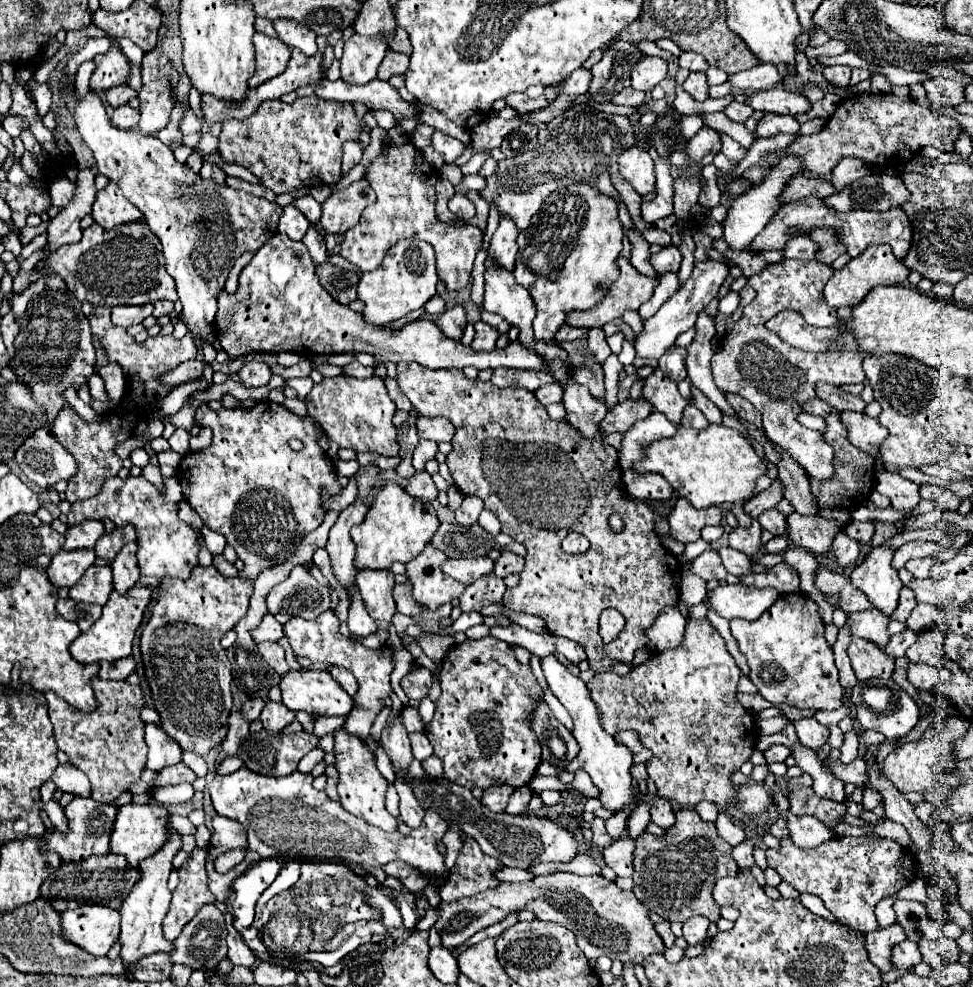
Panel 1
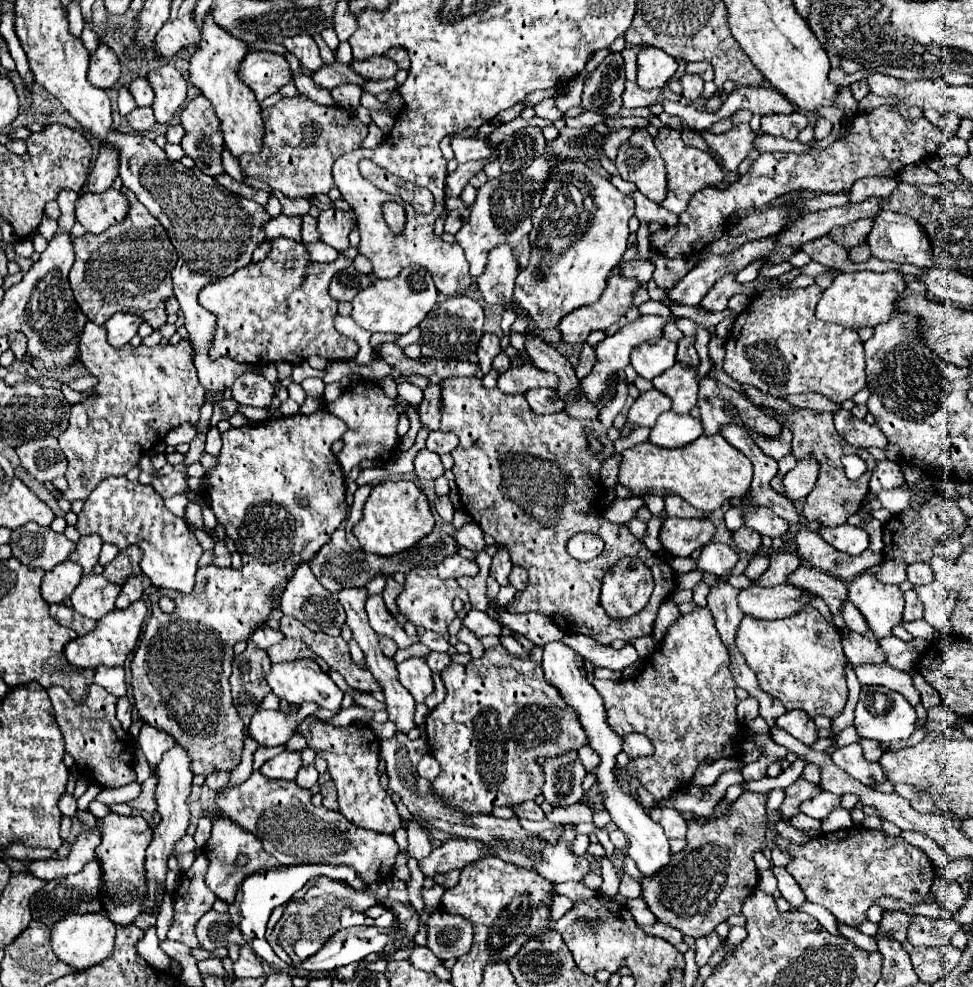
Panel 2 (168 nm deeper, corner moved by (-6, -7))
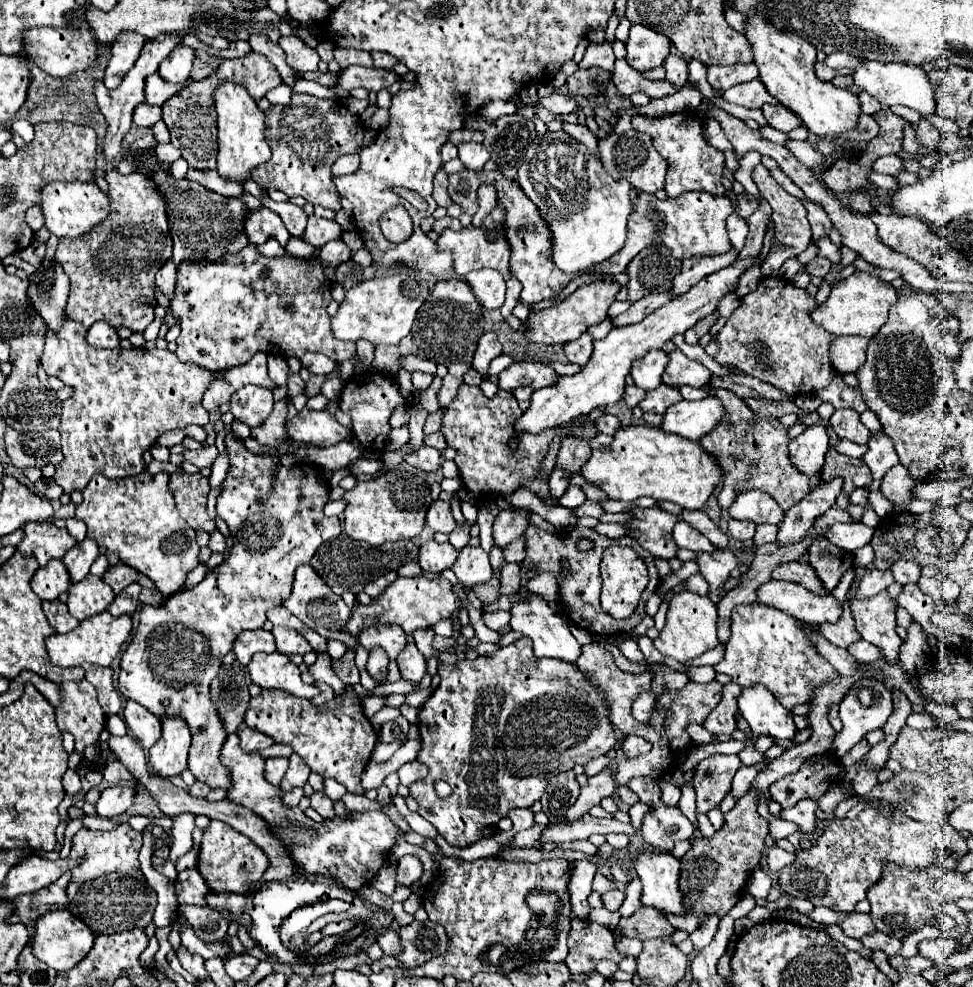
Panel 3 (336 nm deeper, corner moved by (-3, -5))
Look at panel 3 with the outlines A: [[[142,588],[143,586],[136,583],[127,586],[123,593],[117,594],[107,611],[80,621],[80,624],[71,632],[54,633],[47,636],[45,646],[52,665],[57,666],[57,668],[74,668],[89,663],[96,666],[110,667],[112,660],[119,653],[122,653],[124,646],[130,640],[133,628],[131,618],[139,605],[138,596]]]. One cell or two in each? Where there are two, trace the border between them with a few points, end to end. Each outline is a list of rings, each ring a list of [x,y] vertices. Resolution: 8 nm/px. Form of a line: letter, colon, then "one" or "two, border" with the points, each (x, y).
A: two, border (107, 612), (113, 616), (123, 614), (131, 616)

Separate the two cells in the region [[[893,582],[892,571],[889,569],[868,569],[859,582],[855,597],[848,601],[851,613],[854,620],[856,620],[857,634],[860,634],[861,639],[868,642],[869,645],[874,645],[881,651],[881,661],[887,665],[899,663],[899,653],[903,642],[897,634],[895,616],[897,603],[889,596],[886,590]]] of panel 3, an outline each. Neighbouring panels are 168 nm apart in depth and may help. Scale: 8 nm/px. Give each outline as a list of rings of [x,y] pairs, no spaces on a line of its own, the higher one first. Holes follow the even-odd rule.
[[[868,569],[859,582],[858,590],[855,591],[855,598],[859,598],[860,601],[863,601],[865,598],[876,597],[878,593],[883,593],[893,582],[892,571],[889,569]]]
[[[887,590],[878,593],[876,597],[865,598],[860,601],[859,598],[852,597],[850,603],[851,613],[856,620],[857,634],[869,645],[876,646],[881,651],[881,661],[887,665],[899,663],[899,653],[903,640],[897,634],[896,607],[897,603],[892,599]]]

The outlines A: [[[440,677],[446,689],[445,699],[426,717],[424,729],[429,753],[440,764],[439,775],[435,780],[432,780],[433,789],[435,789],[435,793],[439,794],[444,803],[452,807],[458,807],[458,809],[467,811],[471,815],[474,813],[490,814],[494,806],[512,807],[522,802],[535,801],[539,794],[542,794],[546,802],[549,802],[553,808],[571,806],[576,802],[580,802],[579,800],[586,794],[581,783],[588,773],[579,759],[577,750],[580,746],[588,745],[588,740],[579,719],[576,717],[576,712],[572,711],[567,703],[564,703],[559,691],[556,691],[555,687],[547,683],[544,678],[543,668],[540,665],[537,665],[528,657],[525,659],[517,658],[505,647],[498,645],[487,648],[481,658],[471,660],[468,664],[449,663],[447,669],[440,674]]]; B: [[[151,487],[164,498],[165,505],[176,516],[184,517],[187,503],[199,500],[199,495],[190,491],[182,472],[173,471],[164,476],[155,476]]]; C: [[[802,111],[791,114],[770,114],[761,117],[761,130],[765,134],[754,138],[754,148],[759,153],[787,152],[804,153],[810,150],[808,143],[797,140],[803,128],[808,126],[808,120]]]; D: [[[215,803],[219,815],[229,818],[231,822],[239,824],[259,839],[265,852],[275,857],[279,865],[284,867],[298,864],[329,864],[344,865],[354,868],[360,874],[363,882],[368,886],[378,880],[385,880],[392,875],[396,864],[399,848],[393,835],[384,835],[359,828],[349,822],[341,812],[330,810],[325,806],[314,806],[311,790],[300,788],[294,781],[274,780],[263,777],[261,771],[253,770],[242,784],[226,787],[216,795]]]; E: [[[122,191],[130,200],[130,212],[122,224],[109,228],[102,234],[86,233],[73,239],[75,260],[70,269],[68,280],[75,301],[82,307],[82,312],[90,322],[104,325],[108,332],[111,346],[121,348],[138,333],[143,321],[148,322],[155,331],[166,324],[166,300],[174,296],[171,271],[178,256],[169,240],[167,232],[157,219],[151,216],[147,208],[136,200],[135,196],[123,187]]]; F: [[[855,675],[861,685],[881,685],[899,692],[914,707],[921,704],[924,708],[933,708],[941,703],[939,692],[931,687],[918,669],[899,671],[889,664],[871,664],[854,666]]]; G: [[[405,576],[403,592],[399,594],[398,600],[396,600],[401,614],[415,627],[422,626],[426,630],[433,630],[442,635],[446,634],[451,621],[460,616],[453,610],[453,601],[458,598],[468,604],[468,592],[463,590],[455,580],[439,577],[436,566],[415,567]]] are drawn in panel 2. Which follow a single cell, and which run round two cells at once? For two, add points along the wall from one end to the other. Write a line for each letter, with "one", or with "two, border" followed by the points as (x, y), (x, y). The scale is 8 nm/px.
A: two, border (576, 750), (570, 749), (558, 755), (553, 755), (541, 764), (543, 769), (542, 793)
B: two, border (164, 499), (178, 491), (186, 490), (191, 499)
C: two, border (765, 134), (781, 136), (796, 140)
D: one
E: two, border (144, 320), (135, 313), (118, 311), (104, 324)
F: two, border (906, 670), (912, 677), (913, 685), (919, 692), (921, 701)
G: one

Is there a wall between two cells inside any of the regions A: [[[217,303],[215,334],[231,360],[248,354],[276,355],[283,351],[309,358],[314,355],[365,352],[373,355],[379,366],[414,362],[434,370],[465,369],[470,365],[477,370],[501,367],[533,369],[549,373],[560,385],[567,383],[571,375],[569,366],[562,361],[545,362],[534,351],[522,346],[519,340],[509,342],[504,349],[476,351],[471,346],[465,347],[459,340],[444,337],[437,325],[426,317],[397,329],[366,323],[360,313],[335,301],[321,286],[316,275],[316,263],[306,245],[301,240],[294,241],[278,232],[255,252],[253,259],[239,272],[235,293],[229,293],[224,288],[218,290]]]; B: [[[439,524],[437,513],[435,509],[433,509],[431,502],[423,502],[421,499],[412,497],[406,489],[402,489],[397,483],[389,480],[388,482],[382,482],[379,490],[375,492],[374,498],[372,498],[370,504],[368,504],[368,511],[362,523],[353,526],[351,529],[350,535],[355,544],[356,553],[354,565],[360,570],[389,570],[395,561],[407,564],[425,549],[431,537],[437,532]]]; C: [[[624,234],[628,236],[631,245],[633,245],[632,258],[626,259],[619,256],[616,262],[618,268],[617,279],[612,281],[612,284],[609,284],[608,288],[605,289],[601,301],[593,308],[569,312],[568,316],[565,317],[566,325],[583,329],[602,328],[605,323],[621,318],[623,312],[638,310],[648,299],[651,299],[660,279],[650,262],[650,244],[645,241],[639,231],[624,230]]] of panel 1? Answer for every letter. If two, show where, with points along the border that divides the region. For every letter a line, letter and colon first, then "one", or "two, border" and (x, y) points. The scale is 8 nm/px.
A: one
B: one
C: two, border (631, 259), (631, 263), (640, 272), (647, 276), (658, 277)

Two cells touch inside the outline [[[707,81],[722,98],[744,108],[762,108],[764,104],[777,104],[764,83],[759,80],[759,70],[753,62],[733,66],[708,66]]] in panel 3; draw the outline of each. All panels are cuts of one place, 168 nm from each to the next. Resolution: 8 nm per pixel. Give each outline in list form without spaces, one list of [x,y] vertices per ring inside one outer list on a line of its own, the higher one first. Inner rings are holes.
[[[753,62],[738,63],[733,66],[708,66],[707,81],[720,94],[731,86],[759,78],[759,70]]]
[[[759,78],[731,86],[722,93],[722,98],[728,103],[749,109],[762,108],[766,103],[777,104],[776,98],[769,94]]]

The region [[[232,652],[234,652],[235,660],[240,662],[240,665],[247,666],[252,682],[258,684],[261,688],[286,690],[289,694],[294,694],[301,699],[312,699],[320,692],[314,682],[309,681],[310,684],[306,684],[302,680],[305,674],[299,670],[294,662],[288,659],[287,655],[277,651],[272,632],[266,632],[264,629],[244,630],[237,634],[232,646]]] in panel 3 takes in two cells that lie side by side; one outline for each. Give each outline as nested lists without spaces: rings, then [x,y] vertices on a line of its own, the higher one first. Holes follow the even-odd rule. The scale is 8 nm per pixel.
[[[247,629],[237,634],[232,652],[240,665],[247,666],[256,653],[272,653],[277,651],[272,632],[264,629]]]
[[[279,651],[254,654],[247,668],[252,682],[261,688],[286,690],[301,699],[312,699],[320,692],[314,682],[306,684],[302,680],[305,674]]]

